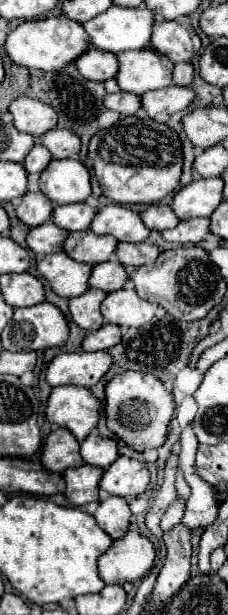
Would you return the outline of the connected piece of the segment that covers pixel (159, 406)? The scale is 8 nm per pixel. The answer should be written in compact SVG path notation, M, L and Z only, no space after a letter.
M126 371L122 375L112 377L106 383L106 403L104 403L106 425L116 437L120 437L134 451L158 449L166 441L172 413L174 413L172 393L168 393L162 381L154 375L146 375L140 371Z

